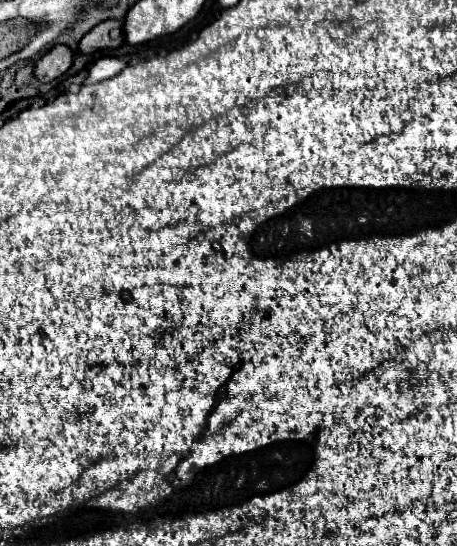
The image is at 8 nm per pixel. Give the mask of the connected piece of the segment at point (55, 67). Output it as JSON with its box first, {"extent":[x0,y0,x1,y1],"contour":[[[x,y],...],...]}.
{"extent":[34,45,74,83],"contour":[[[54,45],[38,63],[34,69],[34,75],[48,83],[60,75],[64,75],[74,63],[74,51],[68,45]]]}

